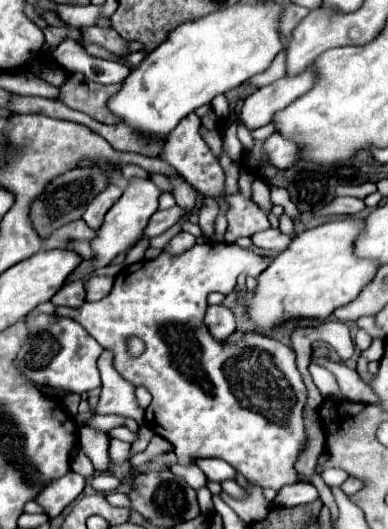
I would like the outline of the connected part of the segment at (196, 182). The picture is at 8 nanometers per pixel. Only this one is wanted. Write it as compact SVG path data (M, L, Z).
M196 113L186 115L178 123L178 127L170 133L168 143L164 143L160 151L160 159L164 159L168 165L172 165L196 191L214 197L218 203L222 199L222 189L224 189L224 171L216 159L216 155L210 151L210 147L204 143L204 139L198 133L200 129L200 117Z

